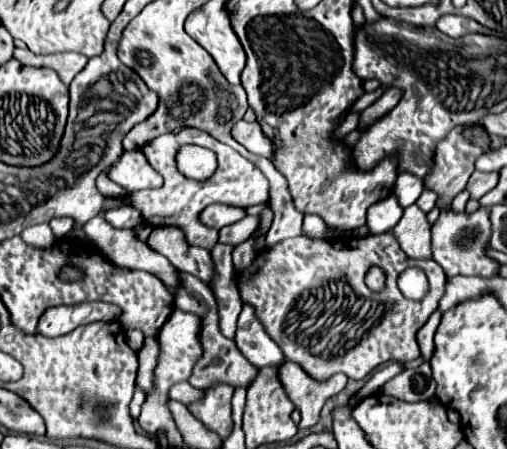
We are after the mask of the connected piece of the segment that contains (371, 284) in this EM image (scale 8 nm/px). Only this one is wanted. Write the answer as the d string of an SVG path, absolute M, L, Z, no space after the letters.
M377 266L371 267L365 276L365 282L372 291L382 291L385 287L384 271Z

